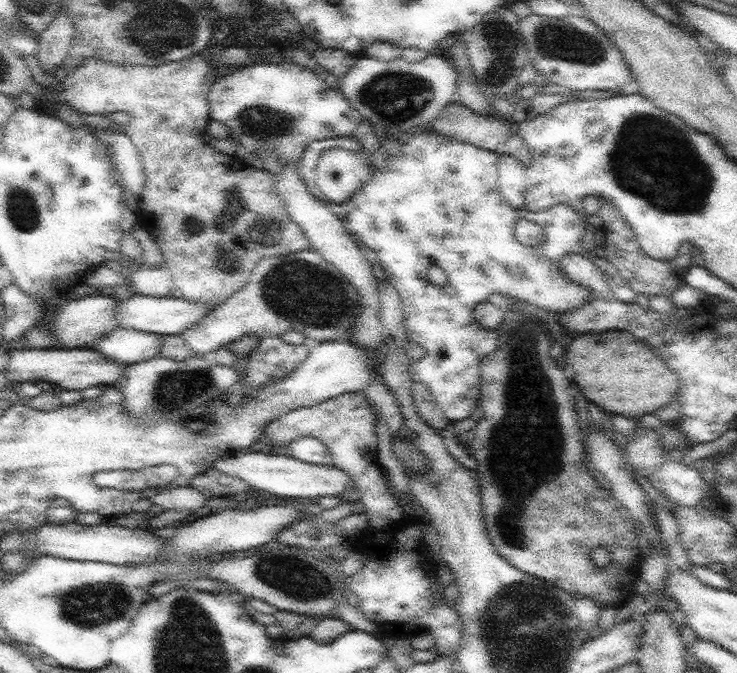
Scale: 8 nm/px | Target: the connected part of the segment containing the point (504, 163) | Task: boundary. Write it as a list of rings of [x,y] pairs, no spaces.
[[[509,154],[499,156],[499,191],[517,209],[525,205],[525,198],[527,197],[526,168],[515,156]]]

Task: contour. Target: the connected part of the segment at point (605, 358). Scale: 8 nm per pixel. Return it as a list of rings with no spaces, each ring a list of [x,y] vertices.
[[[608,330],[602,334],[588,332],[573,335],[572,344],[565,354],[565,363],[571,381],[582,388],[584,396],[598,404],[608,415],[620,415],[629,419],[655,413],[676,400],[680,390],[680,378],[666,362],[638,340],[631,332]]]

